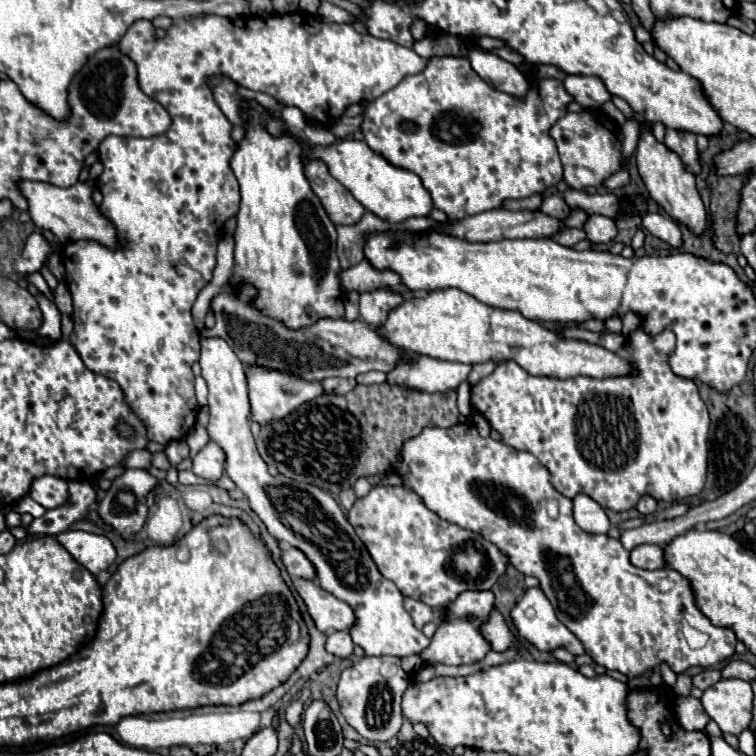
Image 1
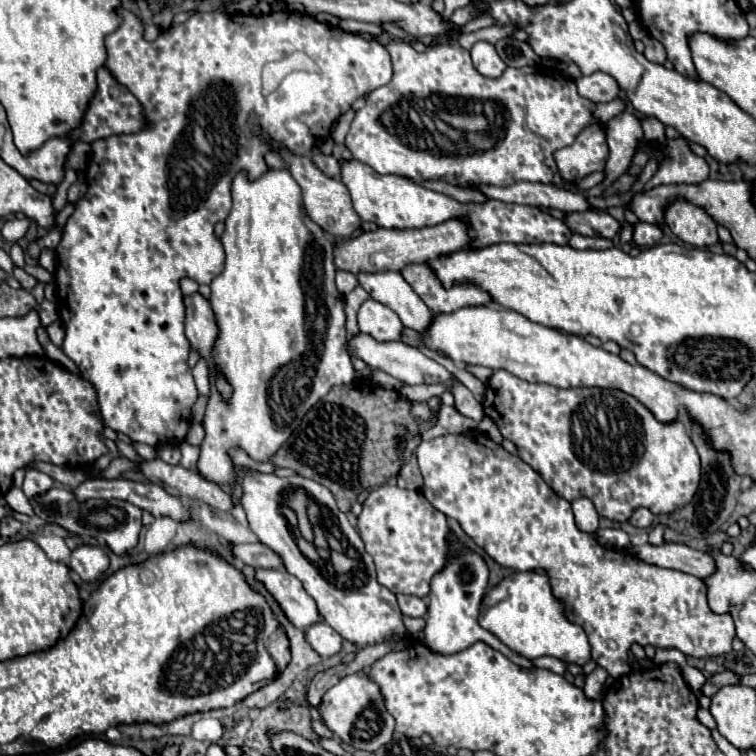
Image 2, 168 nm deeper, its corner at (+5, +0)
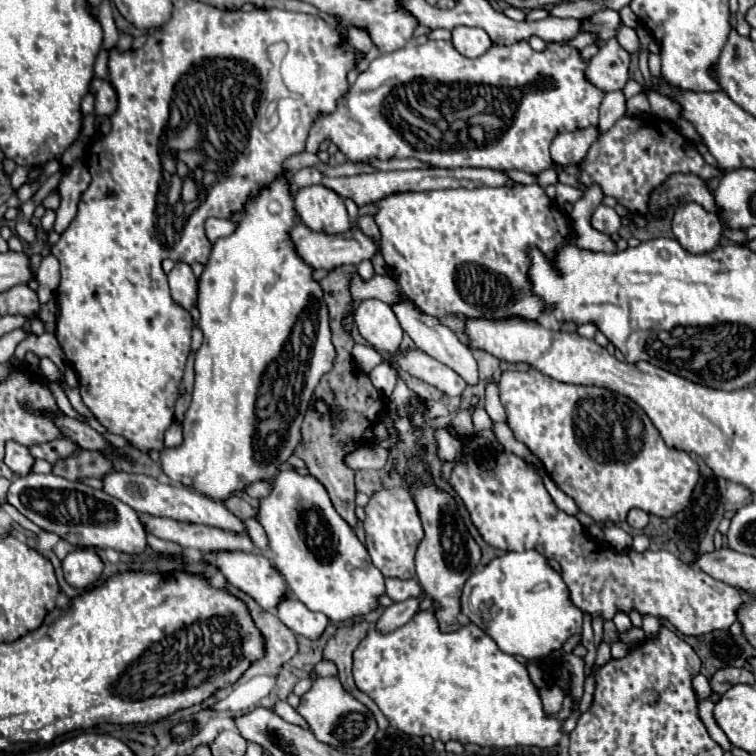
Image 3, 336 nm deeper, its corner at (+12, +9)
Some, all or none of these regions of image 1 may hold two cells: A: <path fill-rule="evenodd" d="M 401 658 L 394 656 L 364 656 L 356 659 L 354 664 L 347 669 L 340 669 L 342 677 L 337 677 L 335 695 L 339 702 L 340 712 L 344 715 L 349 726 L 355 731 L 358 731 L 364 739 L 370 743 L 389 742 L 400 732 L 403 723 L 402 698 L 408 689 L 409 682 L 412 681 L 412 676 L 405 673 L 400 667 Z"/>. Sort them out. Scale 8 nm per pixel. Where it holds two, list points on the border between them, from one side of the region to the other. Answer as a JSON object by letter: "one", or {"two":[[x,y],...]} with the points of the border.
{"A":"one"}

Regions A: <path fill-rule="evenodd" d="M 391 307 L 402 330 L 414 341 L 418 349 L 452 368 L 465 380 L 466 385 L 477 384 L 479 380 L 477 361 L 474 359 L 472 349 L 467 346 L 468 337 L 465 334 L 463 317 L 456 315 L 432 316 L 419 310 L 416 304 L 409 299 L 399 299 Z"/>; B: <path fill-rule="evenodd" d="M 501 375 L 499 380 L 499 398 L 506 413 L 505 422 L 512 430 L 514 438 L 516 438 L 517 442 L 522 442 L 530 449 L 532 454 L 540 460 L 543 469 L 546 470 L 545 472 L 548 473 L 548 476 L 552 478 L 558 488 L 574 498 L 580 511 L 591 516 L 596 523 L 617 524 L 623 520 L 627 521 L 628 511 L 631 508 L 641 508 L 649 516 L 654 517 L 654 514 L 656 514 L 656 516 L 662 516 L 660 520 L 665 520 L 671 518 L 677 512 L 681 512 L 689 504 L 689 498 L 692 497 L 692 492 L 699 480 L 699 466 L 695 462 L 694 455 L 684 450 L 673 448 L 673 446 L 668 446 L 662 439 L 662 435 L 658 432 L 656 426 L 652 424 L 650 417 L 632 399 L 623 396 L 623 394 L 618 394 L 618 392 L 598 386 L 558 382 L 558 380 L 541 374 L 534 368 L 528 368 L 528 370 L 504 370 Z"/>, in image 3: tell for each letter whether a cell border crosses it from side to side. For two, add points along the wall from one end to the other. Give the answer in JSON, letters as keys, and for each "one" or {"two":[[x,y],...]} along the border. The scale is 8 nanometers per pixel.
{"A":{"two":[[439,317],[452,330],[466,345]]},"B":"one"}

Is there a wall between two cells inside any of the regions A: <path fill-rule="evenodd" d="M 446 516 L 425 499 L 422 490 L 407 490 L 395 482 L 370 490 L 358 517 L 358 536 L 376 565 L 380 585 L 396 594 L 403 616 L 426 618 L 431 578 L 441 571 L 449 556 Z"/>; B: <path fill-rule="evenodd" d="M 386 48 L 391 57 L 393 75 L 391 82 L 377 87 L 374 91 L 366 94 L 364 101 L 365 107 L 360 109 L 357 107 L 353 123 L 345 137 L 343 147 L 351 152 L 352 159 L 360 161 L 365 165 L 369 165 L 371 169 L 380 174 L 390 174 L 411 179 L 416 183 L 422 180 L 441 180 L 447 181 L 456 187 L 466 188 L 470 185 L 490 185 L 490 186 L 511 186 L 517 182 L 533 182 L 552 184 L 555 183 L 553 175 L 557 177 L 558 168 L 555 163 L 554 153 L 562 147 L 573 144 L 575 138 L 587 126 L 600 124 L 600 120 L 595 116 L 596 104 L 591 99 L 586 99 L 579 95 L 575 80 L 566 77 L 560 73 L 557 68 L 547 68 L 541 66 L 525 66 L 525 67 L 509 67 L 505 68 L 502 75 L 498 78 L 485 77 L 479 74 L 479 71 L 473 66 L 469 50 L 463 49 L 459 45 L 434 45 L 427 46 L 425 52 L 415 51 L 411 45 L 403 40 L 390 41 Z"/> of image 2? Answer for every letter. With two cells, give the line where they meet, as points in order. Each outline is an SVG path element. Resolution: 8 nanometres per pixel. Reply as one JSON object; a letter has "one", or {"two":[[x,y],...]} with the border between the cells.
{"A":{"two":[[396,594],[401,592],[425,598]]},"B":"one"}

